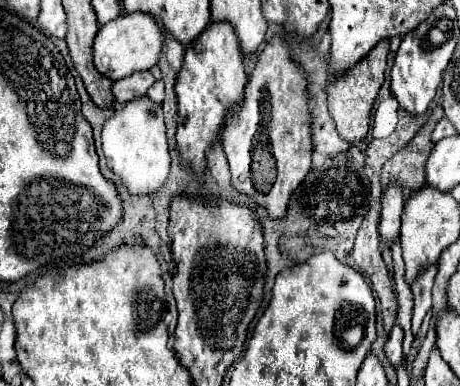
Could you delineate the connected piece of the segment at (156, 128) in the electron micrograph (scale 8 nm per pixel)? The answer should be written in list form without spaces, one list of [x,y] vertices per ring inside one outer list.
[[[147,96],[127,102],[113,114],[113,118],[105,122],[101,140],[107,166],[121,178],[121,182],[133,196],[153,194],[163,186],[169,174],[171,154],[165,138],[163,110],[159,104],[151,102]]]

